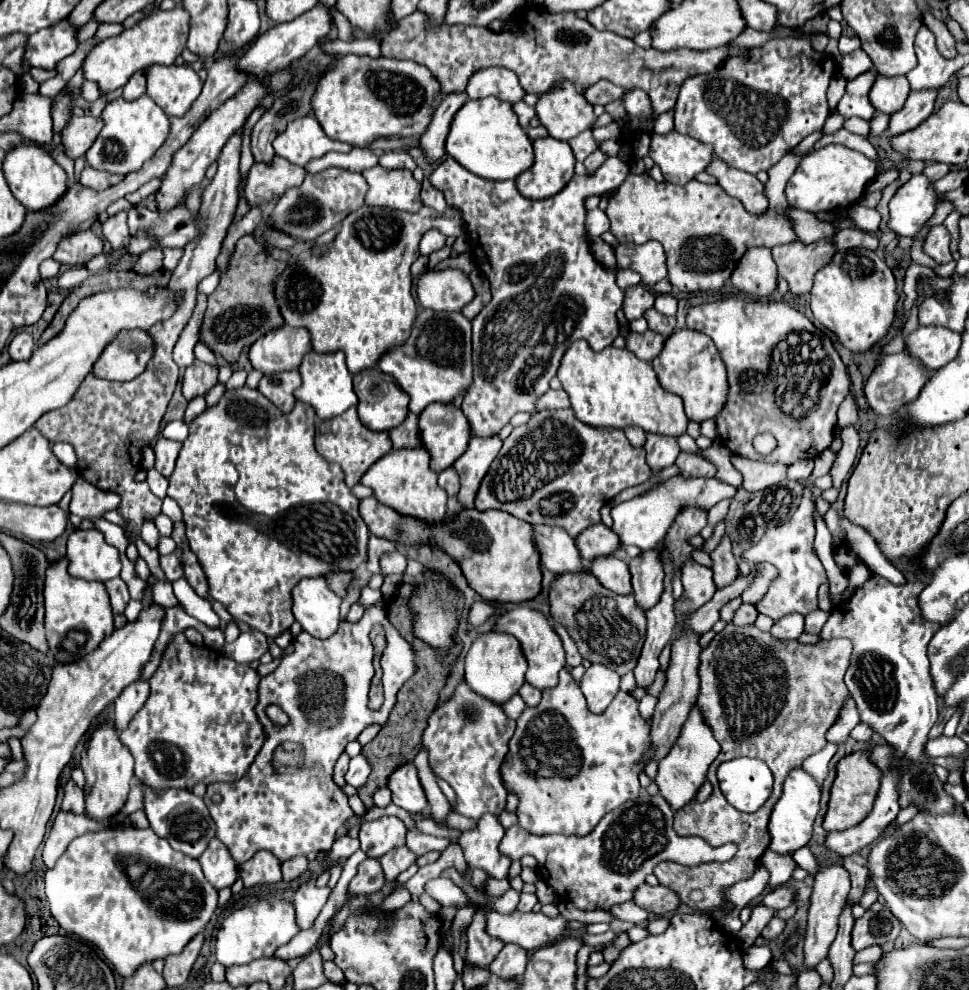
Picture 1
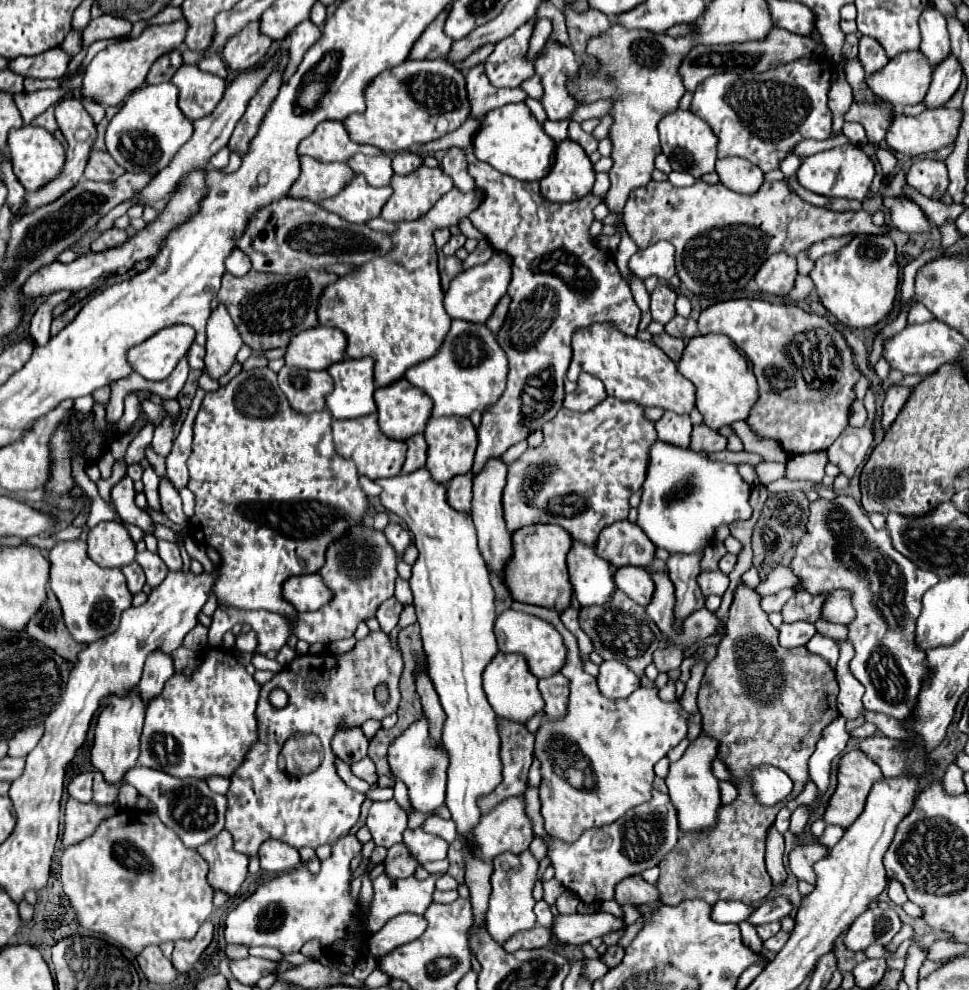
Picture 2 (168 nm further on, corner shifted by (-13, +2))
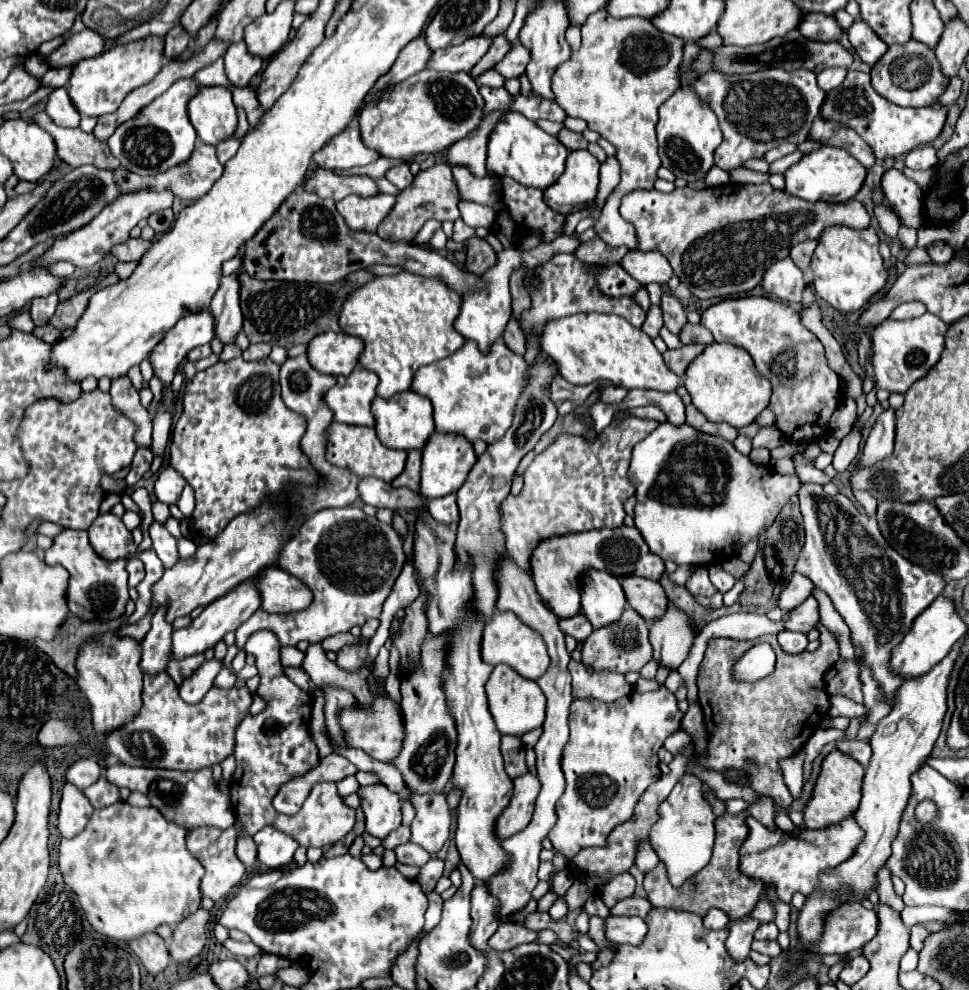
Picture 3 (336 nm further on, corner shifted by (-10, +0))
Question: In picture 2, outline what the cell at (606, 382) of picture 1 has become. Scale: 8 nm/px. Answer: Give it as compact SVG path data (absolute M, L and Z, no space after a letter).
M595 322L573 332L573 358L567 378L577 382L583 372L603 380L609 396L633 400L645 408L661 406L677 414L689 414L695 406L695 386L679 374L677 364L669 360L653 342L625 336L611 322Z

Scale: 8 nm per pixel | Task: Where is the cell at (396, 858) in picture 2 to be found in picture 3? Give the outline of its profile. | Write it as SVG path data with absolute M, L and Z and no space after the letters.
M410 842L396 846L394 852L396 852L398 862L400 862L400 864L406 864L406 866L422 868L422 866L430 860L430 854L428 854L424 848L420 848L418 844L410 844Z

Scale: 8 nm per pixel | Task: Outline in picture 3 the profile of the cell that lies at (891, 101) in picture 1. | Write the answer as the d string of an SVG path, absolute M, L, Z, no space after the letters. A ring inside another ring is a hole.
M910 40L906 44L894 44L888 48L888 52L872 66L872 84L874 84L874 90L880 92L880 96L886 96L886 100L898 104L898 106L930 106L938 96L940 92L946 88L948 80L942 76L940 72L940 66L938 66L938 60L934 56L934 50L928 48L926 44L920 44L916 40ZM912 62L922 62L928 66L928 72L912 78L912 74L908 72L908 66Z

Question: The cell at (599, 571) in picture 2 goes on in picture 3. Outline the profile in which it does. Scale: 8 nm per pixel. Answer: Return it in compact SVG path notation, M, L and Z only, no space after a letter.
M586 570L580 582L580 596L582 612L594 628L618 620L626 608L620 578L614 578L608 572Z

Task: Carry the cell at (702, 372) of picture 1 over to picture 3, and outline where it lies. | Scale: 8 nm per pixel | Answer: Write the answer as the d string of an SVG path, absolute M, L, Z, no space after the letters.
M708 344L700 356L696 356L686 368L684 386L692 396L692 404L714 424L726 422L734 428L742 428L754 422L754 418L768 406L772 386L754 368L746 350L732 344Z

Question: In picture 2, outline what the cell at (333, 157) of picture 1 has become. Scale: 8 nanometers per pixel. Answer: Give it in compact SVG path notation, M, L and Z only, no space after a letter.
M357 154L357 158L353 158L353 162L347 162L347 164L353 166L357 174L363 174L367 182L373 186L389 186L391 182L393 170L391 170L391 158L387 154L381 154L375 158Z

